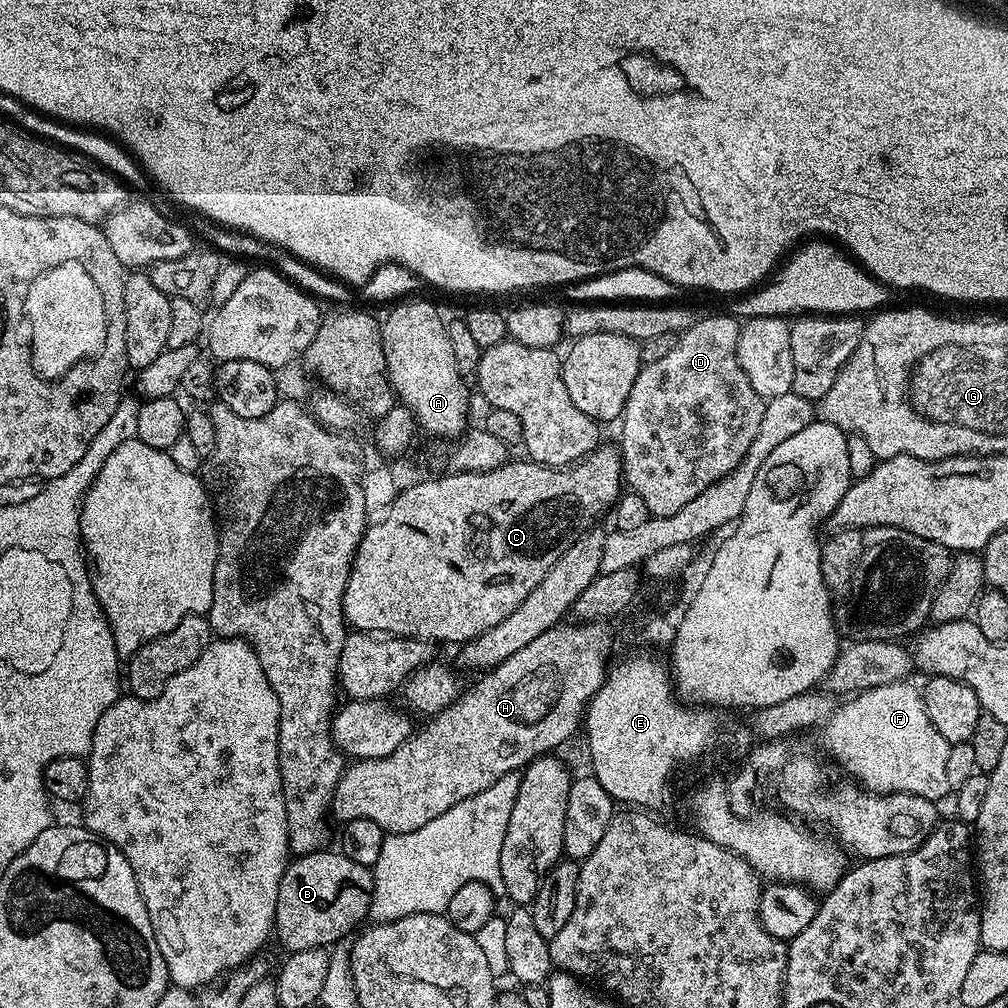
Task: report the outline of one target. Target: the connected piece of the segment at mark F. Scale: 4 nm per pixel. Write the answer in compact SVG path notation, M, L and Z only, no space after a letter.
M912 682L887 684L867 688L865 692L857 692L839 705L836 713L822 726L824 744L833 761L862 788L877 794L890 792L908 792L911 796L921 796L933 802L940 802L950 792L946 782L946 754L950 745L938 730L934 730L934 722L926 718L926 706L919 687Z

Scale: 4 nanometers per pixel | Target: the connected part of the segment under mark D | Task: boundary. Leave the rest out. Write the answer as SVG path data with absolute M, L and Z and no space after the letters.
M735 315L704 316L693 319L685 332L679 333L674 350L658 362L641 367L630 398L626 398L624 414L619 421L620 462L624 466L623 483L642 502L646 502L649 516L678 514L686 502L698 498L714 482L718 482L750 450L754 434L762 422L765 401L750 386L750 380L736 357L736 343L741 321Z

